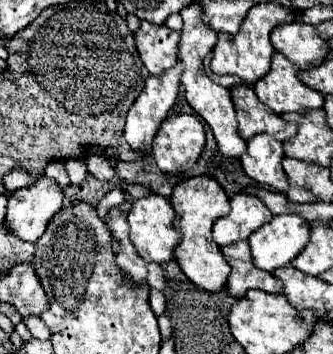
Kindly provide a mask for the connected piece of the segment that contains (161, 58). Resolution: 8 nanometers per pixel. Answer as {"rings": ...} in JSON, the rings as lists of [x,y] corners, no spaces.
{"rings":[[[142,22],[136,36],[136,48],[142,62],[152,76],[160,76],[176,64],[176,44],[180,32],[168,26],[154,26]]]}

